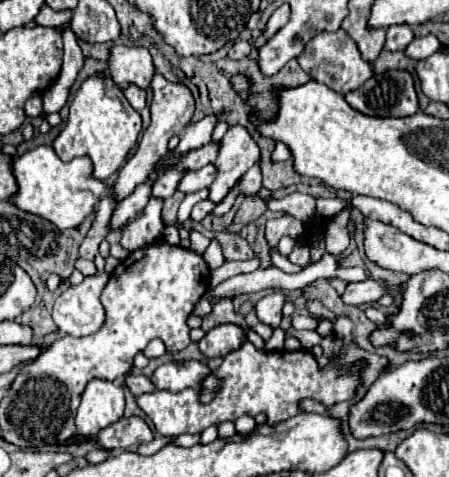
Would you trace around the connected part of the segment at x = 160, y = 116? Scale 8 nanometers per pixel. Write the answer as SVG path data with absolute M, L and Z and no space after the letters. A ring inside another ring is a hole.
M156 74L154 80L152 80L152 92L154 92L152 104L150 104L152 122L150 122L150 126L144 130L136 154L120 168L118 178L116 178L116 182L114 182L114 188L112 188L112 190L116 192L116 198L118 198L118 200L126 198L128 194L132 194L132 190L148 178L148 174L152 172L152 168L154 168L154 164L158 162L158 158L168 152L168 140L170 140L174 134L180 134L180 132L190 124L190 118L192 118L192 114L194 114L194 96L192 96L192 92L188 90L186 84L168 82L164 76Z

